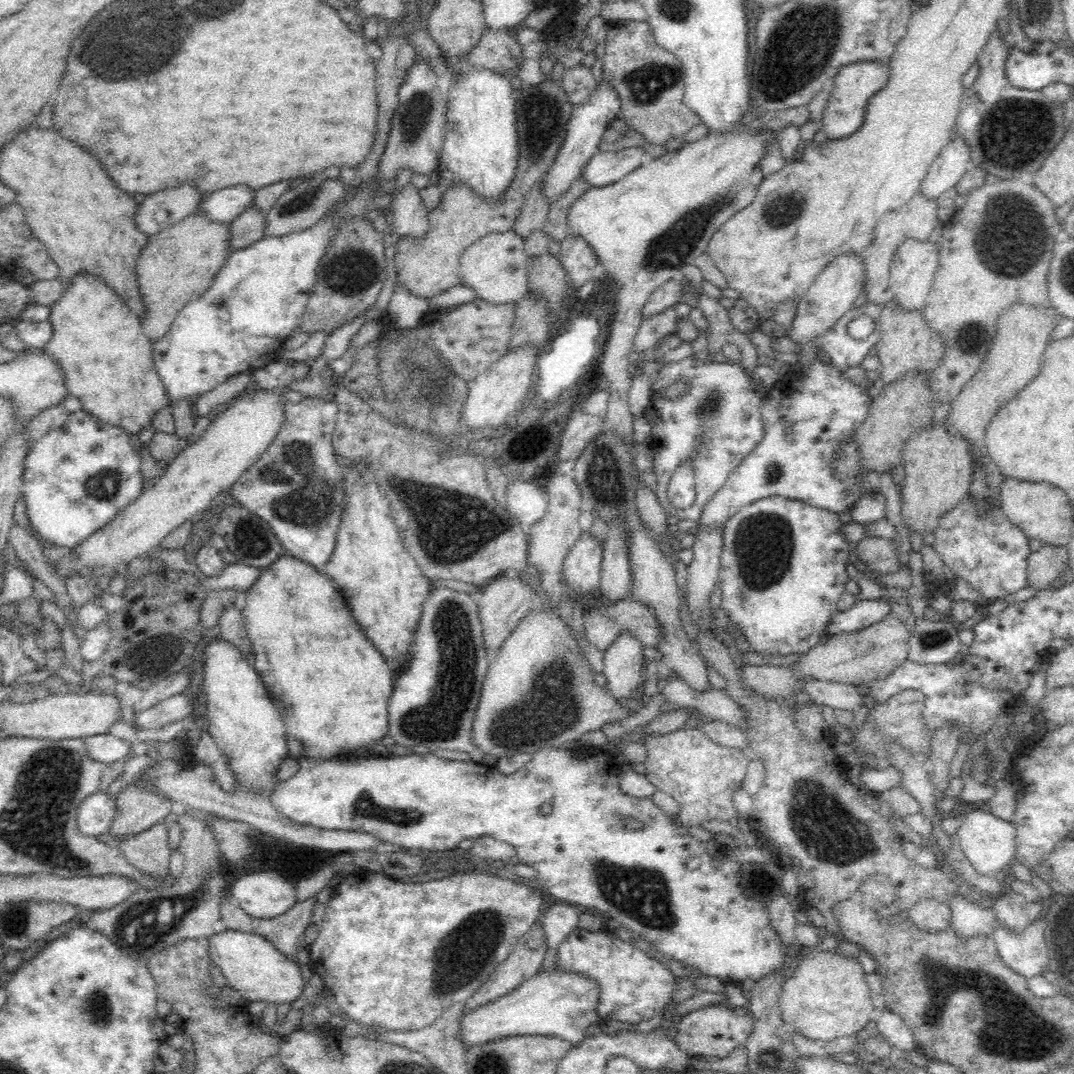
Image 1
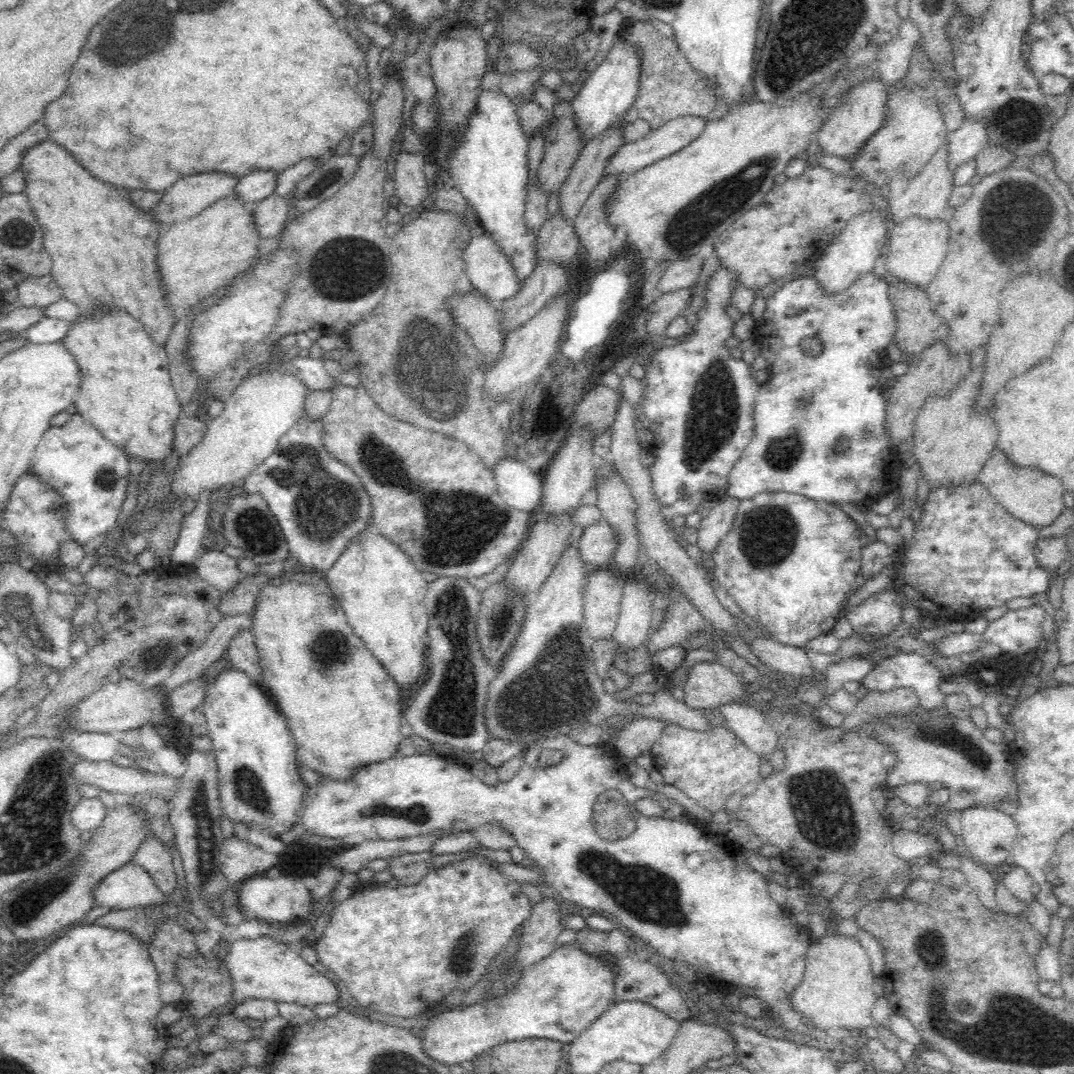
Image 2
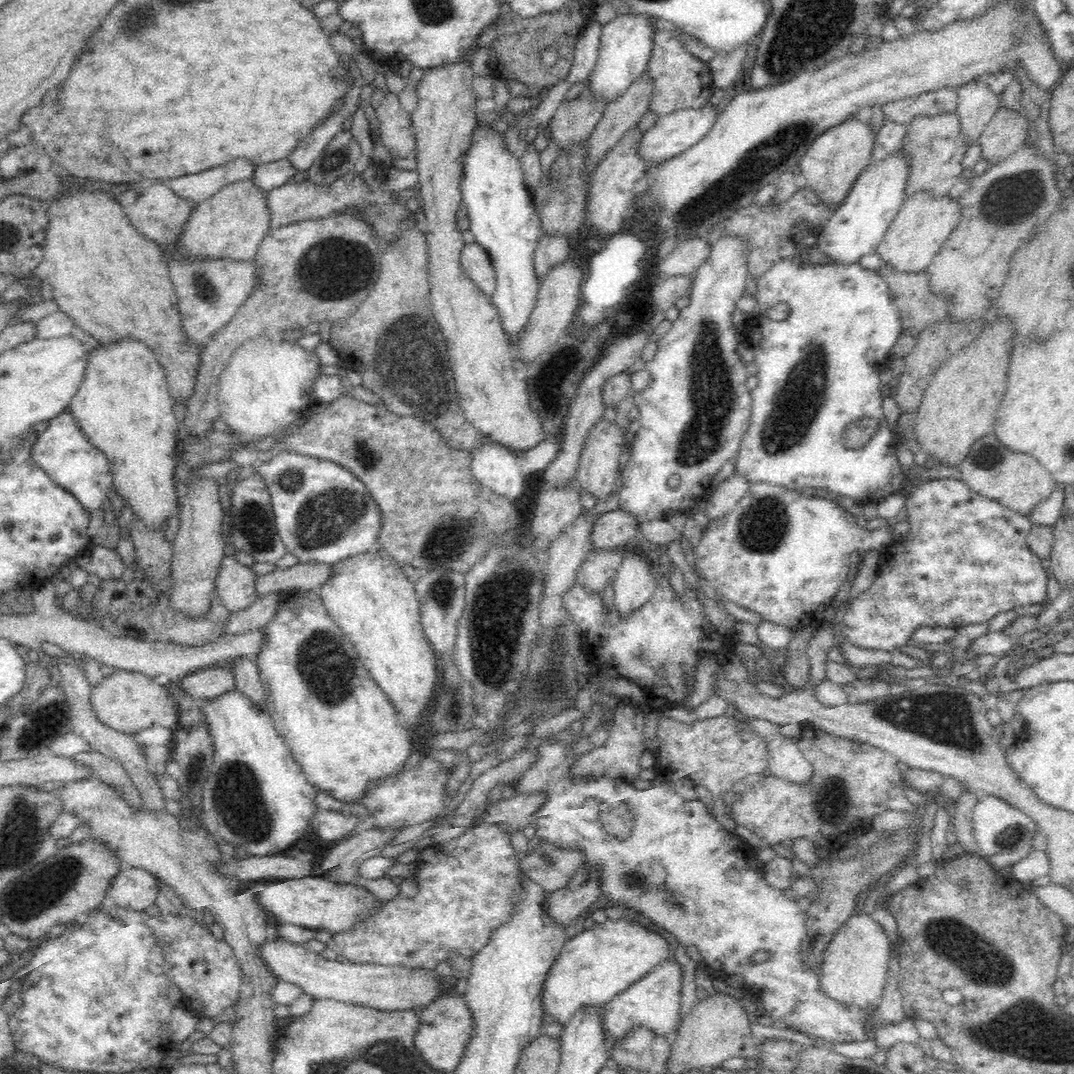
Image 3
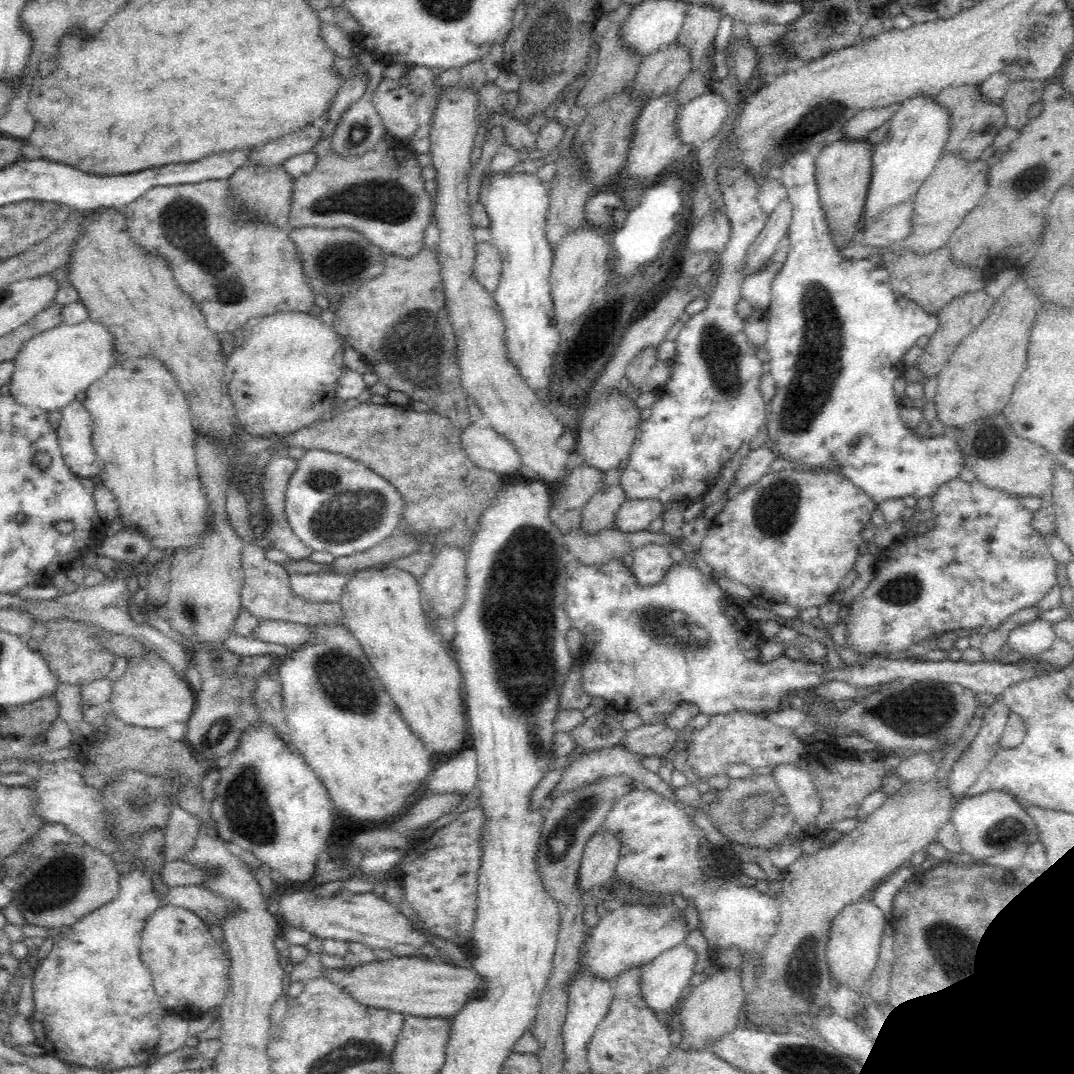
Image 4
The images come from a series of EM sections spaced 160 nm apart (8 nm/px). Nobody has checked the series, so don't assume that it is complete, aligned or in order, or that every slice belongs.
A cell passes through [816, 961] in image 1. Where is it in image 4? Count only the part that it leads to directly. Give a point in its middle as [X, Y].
[855, 941]

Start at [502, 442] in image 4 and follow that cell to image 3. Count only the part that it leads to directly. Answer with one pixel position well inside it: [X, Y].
[495, 468]

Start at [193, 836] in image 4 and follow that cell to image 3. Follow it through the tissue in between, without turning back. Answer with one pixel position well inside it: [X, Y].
[120, 747]

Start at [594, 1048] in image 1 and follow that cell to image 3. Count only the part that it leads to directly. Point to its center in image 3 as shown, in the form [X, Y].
[655, 1002]

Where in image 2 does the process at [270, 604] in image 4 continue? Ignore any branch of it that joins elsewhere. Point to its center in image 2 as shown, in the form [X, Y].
[221, 572]

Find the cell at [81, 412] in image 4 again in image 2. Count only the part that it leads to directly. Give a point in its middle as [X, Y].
[93, 476]

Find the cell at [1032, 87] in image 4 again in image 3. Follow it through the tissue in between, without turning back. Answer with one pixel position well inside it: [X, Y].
[1007, 132]

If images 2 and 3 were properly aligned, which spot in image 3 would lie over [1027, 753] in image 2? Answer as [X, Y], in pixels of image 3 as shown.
[1036, 750]

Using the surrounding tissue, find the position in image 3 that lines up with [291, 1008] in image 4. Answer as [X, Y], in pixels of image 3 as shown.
[300, 1005]

